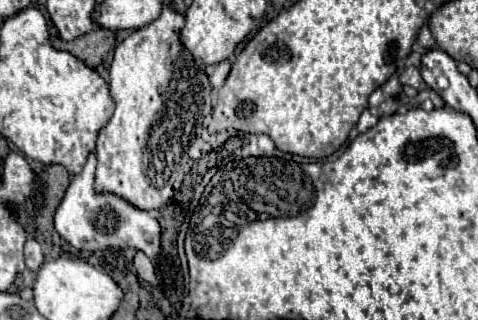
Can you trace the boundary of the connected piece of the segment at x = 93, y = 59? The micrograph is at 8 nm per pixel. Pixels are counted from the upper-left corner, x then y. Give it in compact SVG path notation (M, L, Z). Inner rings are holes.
M96 29L84 37L78 37L76 41L62 41L60 37L52 37L52 45L56 49L70 51L88 67L98 67L100 61L108 55L108 51L116 45L116 31Z

